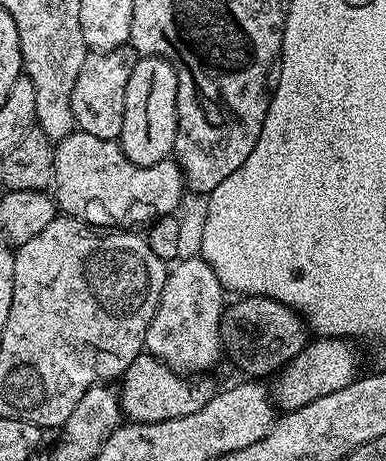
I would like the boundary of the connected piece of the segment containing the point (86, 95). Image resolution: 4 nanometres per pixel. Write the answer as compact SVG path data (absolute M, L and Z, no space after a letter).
M129 44L107 53L87 52L84 67L76 75L76 87L72 87L72 113L81 132L96 135L96 139L118 140L124 127L124 91L128 91L128 75L132 75L135 60L136 54Z

